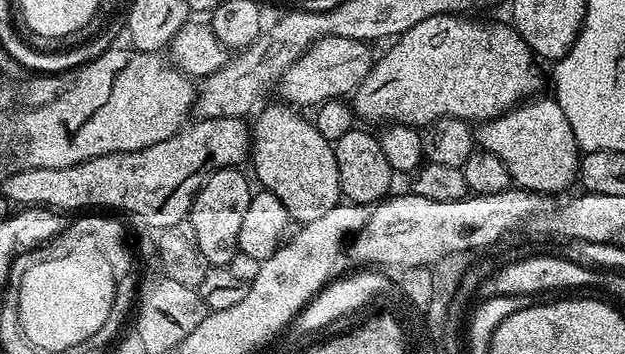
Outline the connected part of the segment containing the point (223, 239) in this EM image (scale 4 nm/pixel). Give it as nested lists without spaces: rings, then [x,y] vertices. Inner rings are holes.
[[[241,168],[216,170],[193,197],[187,220],[191,228],[195,228],[199,248],[210,266],[229,267],[233,257],[239,253],[237,249],[239,228],[243,225],[243,215],[247,212],[247,204],[251,204],[255,193],[254,187],[249,187],[243,171],[244,169]]]

